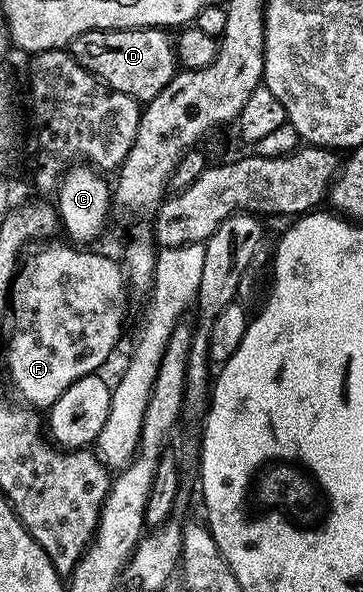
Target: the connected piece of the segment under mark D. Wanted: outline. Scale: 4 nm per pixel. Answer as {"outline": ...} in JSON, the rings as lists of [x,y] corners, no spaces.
{"outline":[[[165,29],[89,30],[76,36],[68,49],[85,70],[97,74],[111,90],[124,92],[145,104],[154,98],[176,73],[176,46]]]}

